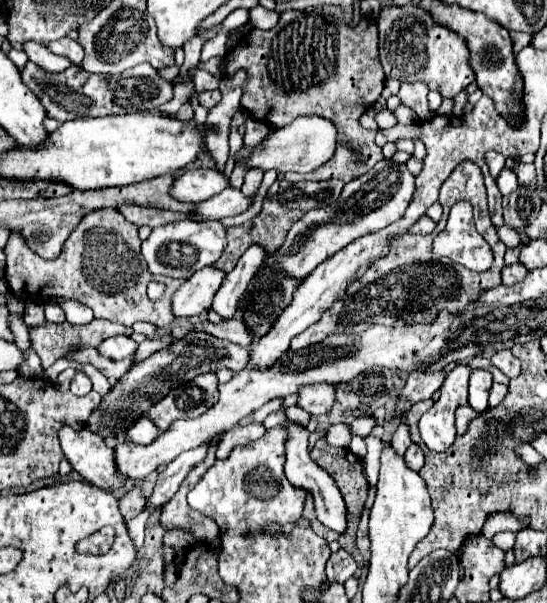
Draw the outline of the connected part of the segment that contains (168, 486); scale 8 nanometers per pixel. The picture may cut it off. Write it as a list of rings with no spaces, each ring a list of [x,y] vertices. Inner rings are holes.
[[[210,443],[202,445],[202,447],[196,447],[196,449],[190,449],[190,451],[184,451],[182,455],[178,455],[160,473],[160,477],[156,481],[156,487],[154,487],[154,493],[150,495],[146,507],[150,507],[150,505],[162,507],[178,491],[178,487],[182,485],[186,475],[192,471],[192,467],[196,467],[198,463],[202,463],[202,459],[206,459],[206,451],[208,449],[210,449]]]

